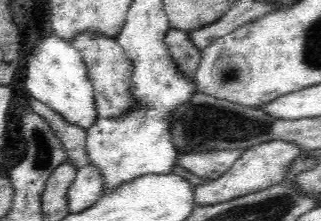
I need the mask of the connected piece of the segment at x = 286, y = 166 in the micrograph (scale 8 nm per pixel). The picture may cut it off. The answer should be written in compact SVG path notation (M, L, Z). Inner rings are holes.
M280 139L261 142L240 156L239 160L216 180L210 180L203 185L194 186L194 204L211 205L218 204L277 185L285 180L285 174L290 170L290 164L300 155L301 146L296 143L286 142Z

